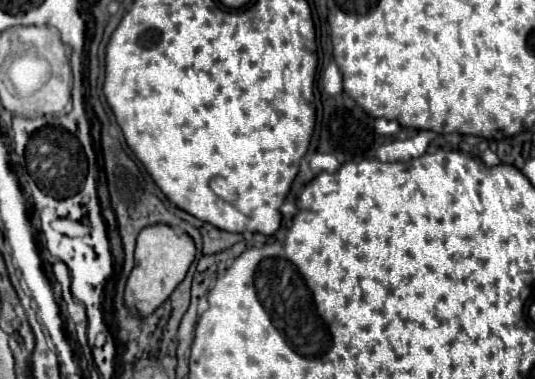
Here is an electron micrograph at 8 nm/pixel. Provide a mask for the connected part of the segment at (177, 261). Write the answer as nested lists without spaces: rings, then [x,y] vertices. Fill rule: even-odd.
[[[165,223],[145,227],[137,237],[135,267],[125,287],[125,303],[129,307],[135,307],[139,315],[149,315],[185,279],[193,259],[195,259],[195,243],[187,233],[177,233],[171,225]]]

